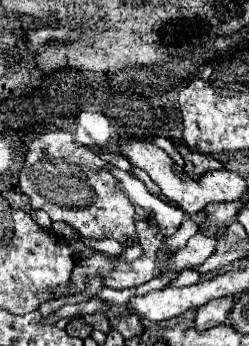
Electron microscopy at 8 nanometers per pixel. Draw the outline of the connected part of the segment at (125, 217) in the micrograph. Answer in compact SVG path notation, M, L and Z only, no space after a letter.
M47 132L36 140L36 144L26 146L26 160L20 170L20 186L22 192L30 198L32 208L42 208L50 214L52 220L62 220L68 226L72 226L82 238L86 240L102 240L102 238L114 238L124 246L136 246L138 234L136 234L136 210L130 204L130 200L120 192L116 178L110 174L108 164L98 156L102 148L98 148L94 142L86 148L86 144L76 144L76 136L68 132Z

